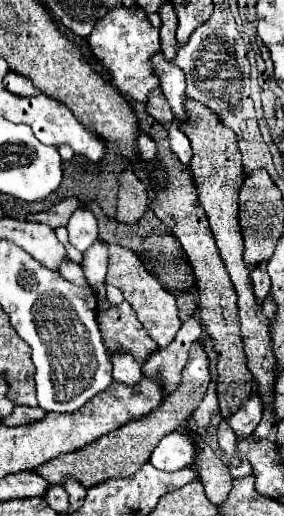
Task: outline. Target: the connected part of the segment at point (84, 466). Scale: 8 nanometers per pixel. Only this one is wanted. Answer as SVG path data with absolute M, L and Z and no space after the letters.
M204 334L202 338L198 338L198 342L194 342L194 346L190 348L190 358L188 364L182 370L182 382L178 384L178 388L164 396L162 404L158 408L154 408L150 414L136 418L132 422L128 422L126 426L102 436L100 440L96 440L90 446L84 446L76 452L70 454L62 454L50 462L44 462L42 466L38 466L38 474L44 476L48 482L52 484L60 484L64 478L72 476L76 480L80 480L86 488L96 486L98 482L104 482L108 478L122 478L122 476L132 476L142 464L148 462L152 450L156 448L156 444L162 440L162 436L174 432L176 428L184 426L192 412L198 408L198 402L202 402L200 396L206 394L208 384L204 384L204 378L210 380L214 366L218 362L218 356L214 354L214 350L210 348L212 340L208 334Z

